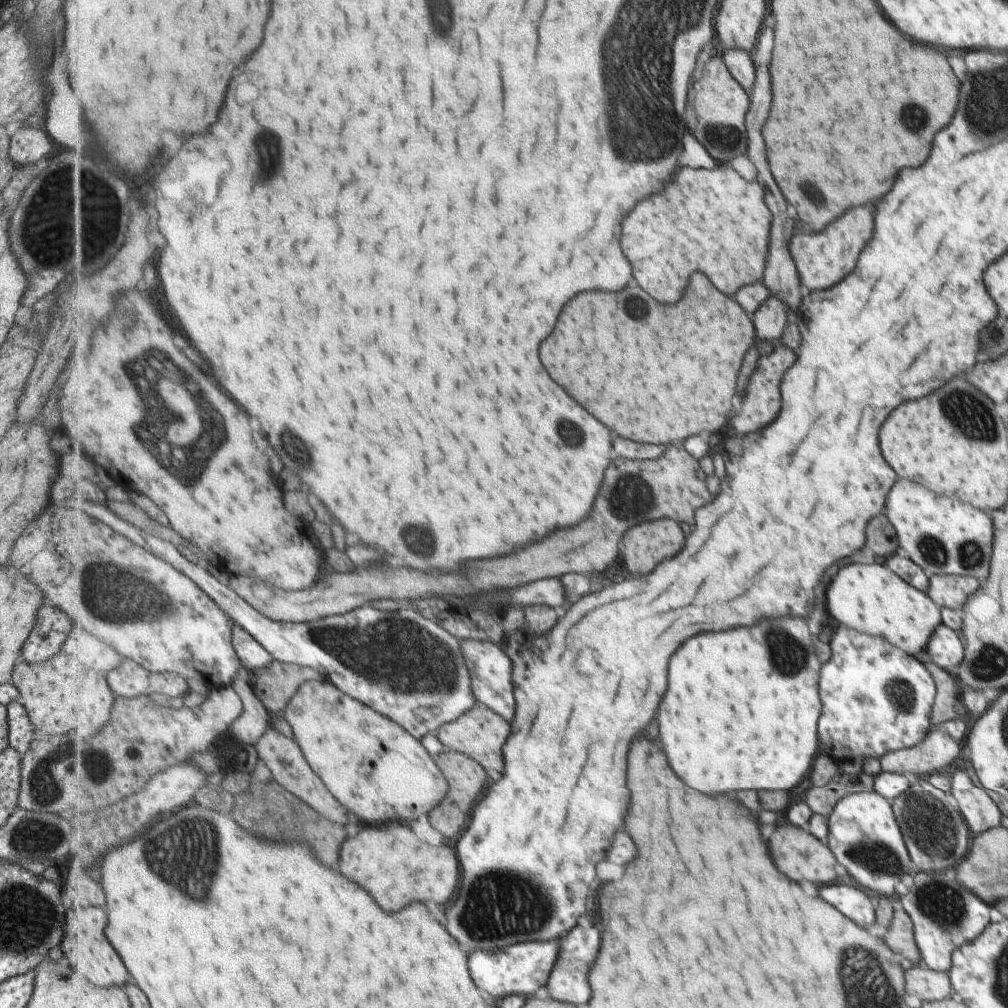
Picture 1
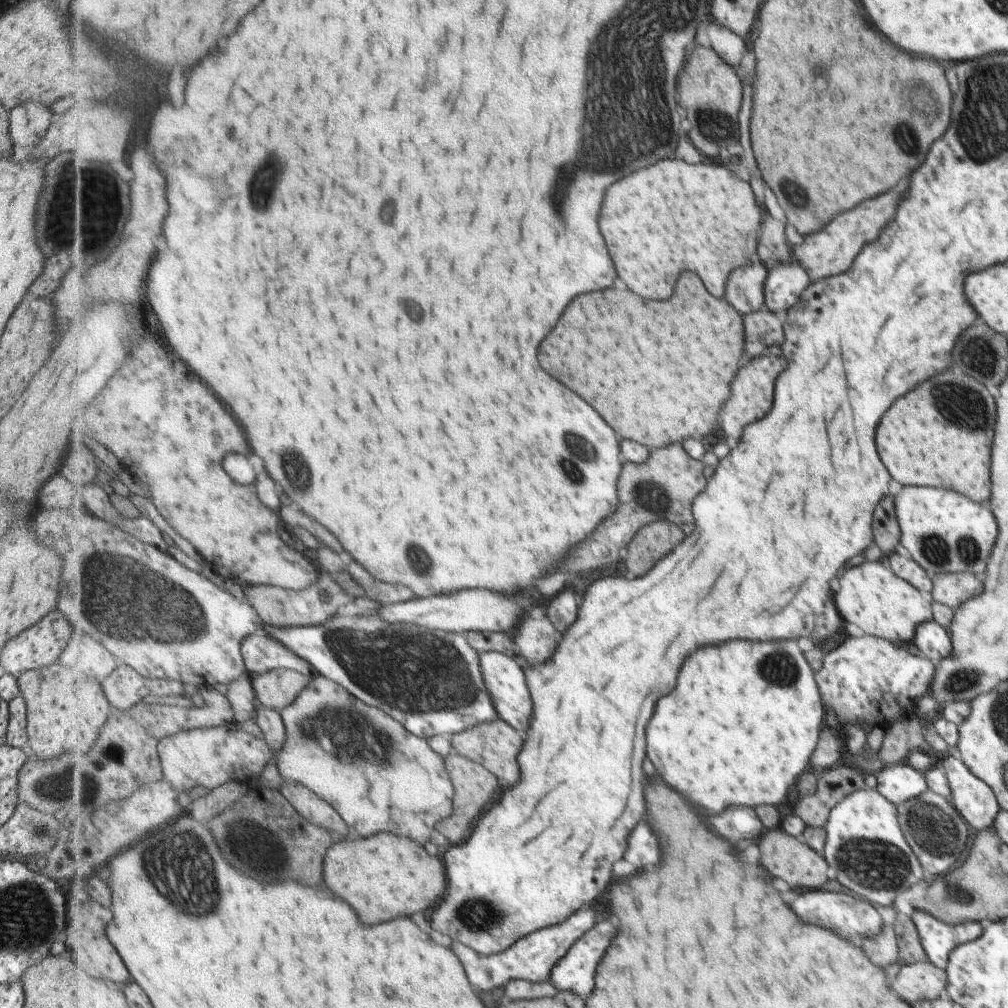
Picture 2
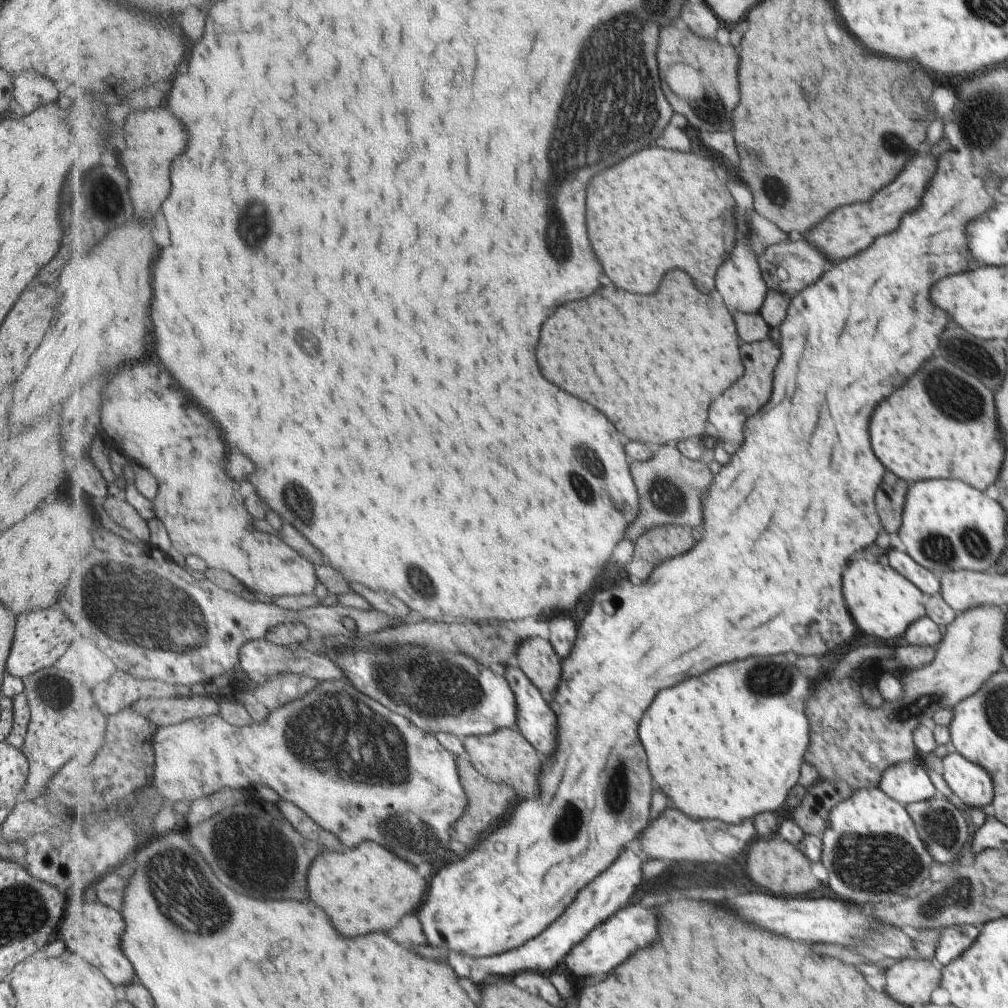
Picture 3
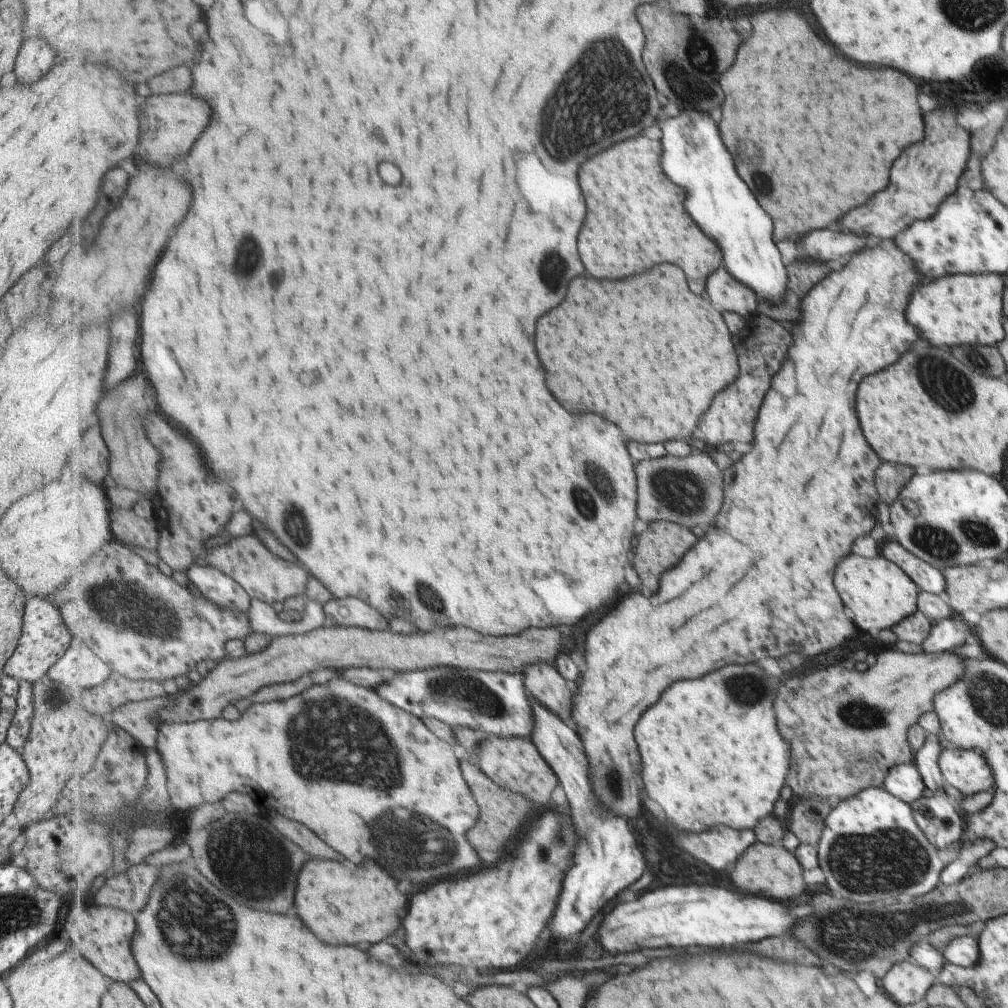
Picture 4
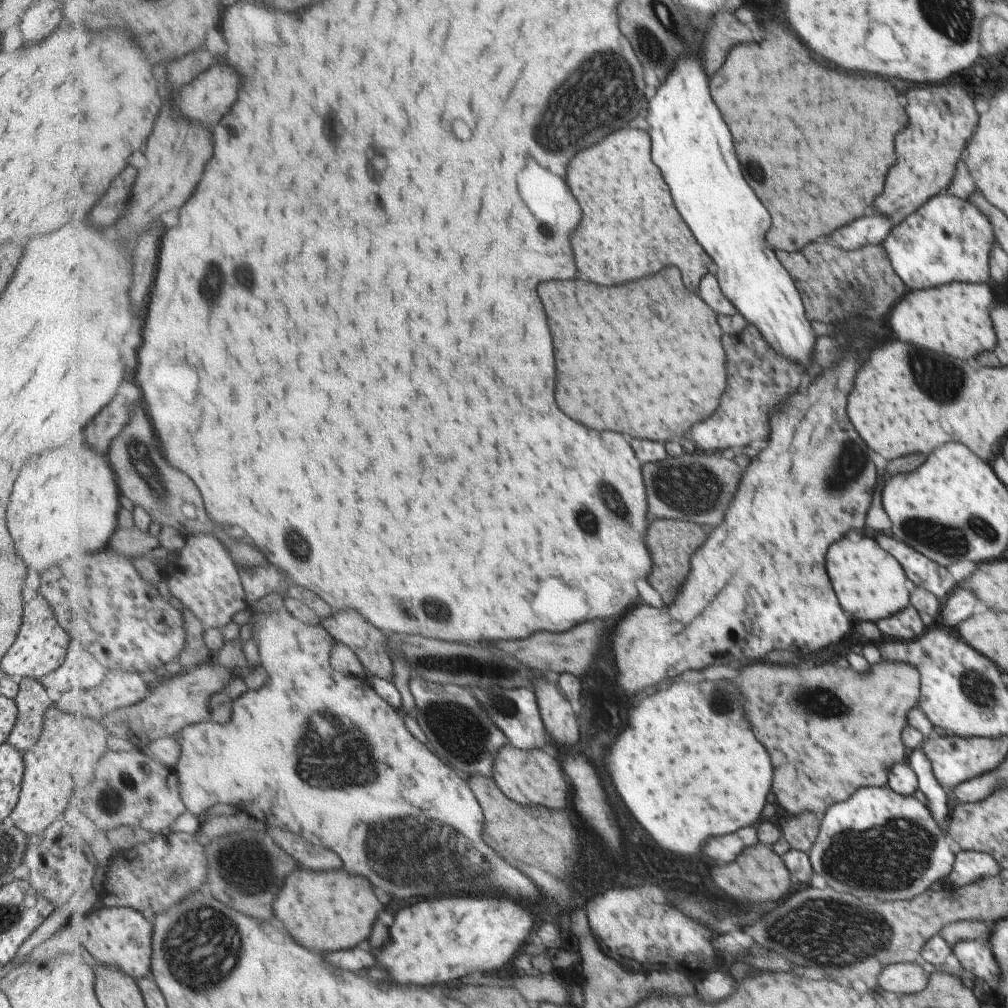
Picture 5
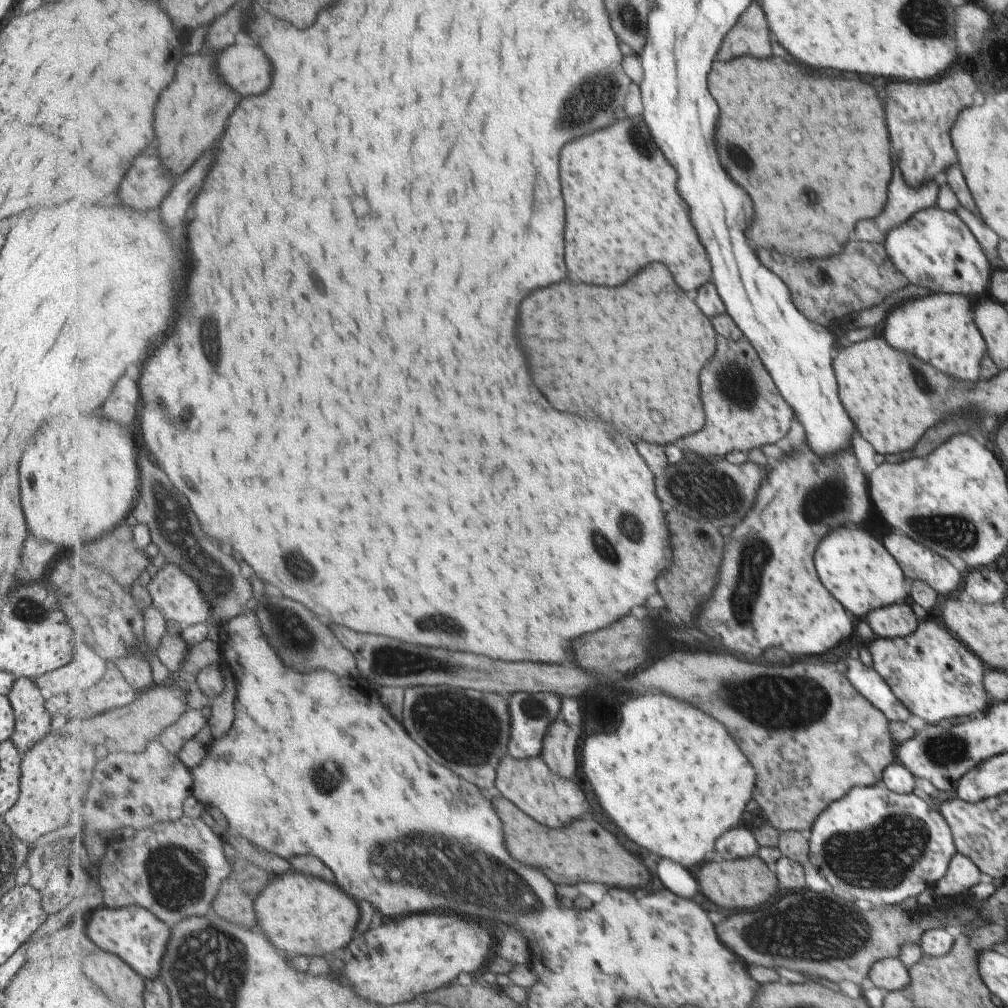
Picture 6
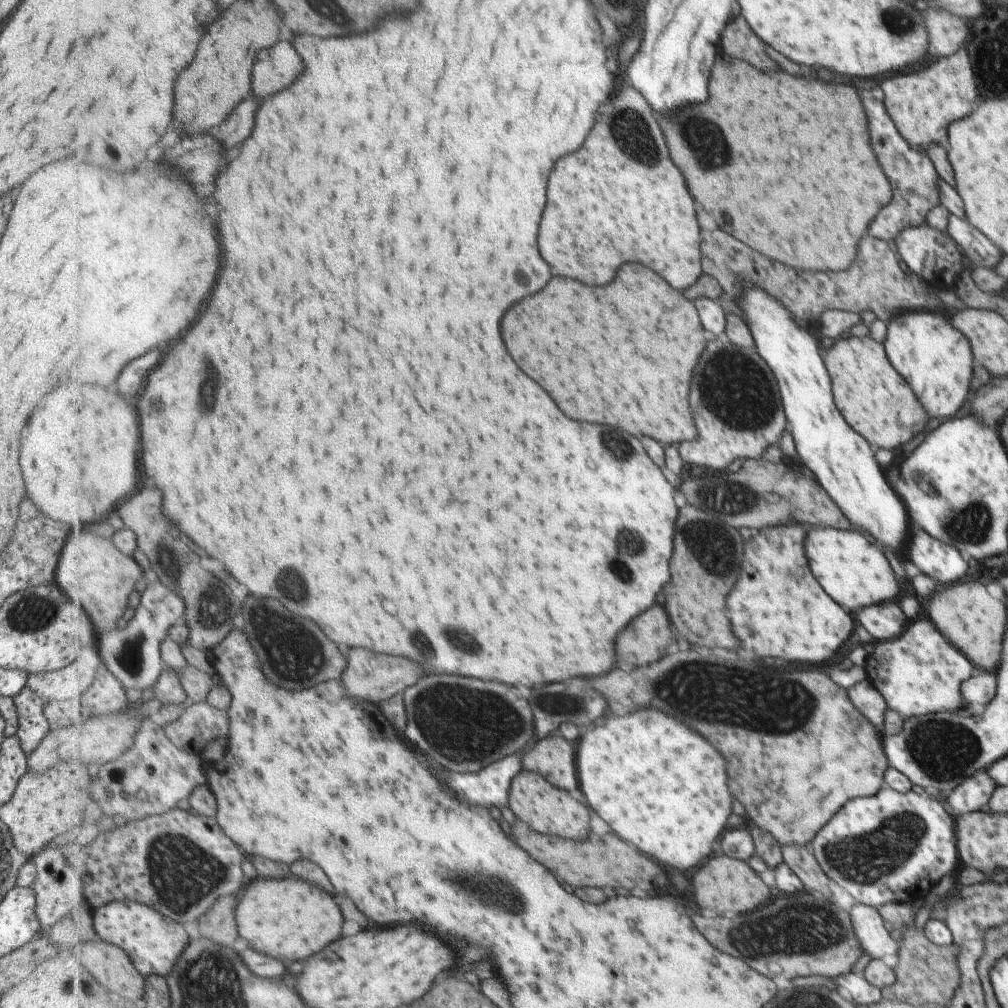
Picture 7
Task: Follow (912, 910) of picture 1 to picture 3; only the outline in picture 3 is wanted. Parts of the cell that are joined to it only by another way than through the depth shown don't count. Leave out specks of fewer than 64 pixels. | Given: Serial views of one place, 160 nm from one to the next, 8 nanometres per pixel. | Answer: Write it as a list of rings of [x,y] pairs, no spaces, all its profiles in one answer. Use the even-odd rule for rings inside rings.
[[[951,925],[939,928],[939,940],[934,950],[934,957],[942,965],[951,962],[953,957],[958,957],[978,935],[977,929],[971,925]]]

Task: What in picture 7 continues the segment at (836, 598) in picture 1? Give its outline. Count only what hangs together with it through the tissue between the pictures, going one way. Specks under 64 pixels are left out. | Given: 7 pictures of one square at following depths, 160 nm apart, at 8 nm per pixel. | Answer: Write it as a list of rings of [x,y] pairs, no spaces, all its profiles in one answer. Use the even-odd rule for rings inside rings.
[[[811,530],[805,538],[805,546],[809,546],[809,562],[813,562],[813,574],[821,578],[821,586],[841,602],[847,610],[857,612],[866,606],[882,603],[883,600],[895,600],[899,586],[893,578],[887,558],[883,552],[869,544],[855,530]]]

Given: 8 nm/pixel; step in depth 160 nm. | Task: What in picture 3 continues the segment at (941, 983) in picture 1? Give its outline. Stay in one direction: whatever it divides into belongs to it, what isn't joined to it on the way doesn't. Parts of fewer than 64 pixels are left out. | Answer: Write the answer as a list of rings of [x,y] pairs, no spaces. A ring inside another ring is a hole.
[[[901,959],[883,970],[885,992],[905,1006],[929,1003],[929,994],[939,986],[942,972],[930,960]]]

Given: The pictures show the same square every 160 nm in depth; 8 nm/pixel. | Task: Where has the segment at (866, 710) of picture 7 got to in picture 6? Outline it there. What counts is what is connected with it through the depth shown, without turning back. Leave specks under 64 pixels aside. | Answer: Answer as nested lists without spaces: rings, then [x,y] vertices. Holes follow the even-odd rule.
[[[849,658],[846,677],[855,686],[857,692],[861,690],[861,694],[865,694],[865,698],[869,698],[869,702],[873,702],[873,706],[877,706],[881,714],[885,714],[890,721],[905,723],[909,718],[910,712],[897,700],[872,666],[865,666],[859,660]]]

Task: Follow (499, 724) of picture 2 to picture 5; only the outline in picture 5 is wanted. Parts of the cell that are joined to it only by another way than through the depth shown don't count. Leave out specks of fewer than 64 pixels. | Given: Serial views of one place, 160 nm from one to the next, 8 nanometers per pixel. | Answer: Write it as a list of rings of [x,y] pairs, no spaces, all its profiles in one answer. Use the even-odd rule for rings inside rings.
[[[509,742],[502,746],[494,760],[494,780],[509,798],[522,805],[543,804],[547,808],[565,808],[569,782],[552,752],[541,749],[521,750]]]

